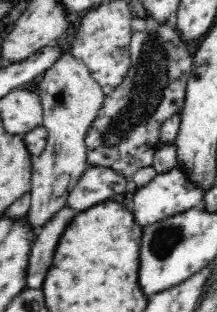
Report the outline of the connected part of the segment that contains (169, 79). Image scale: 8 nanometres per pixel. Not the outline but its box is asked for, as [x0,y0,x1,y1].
[84,18,193,182]

